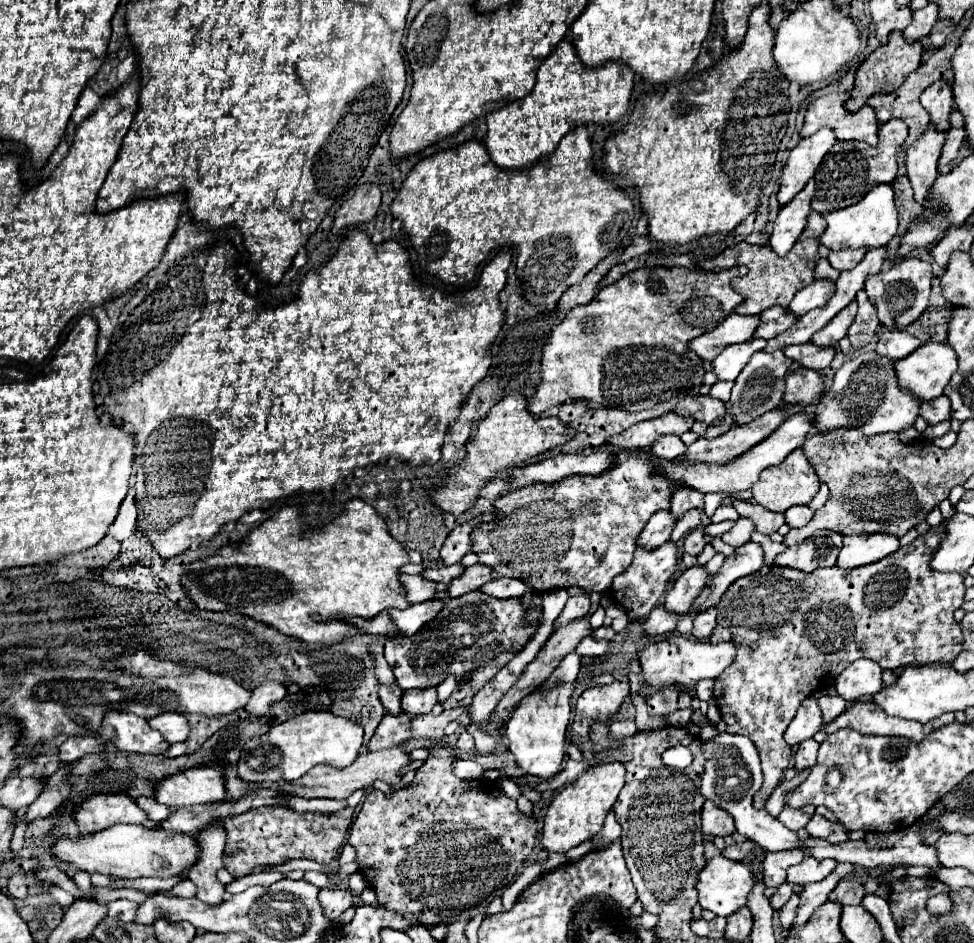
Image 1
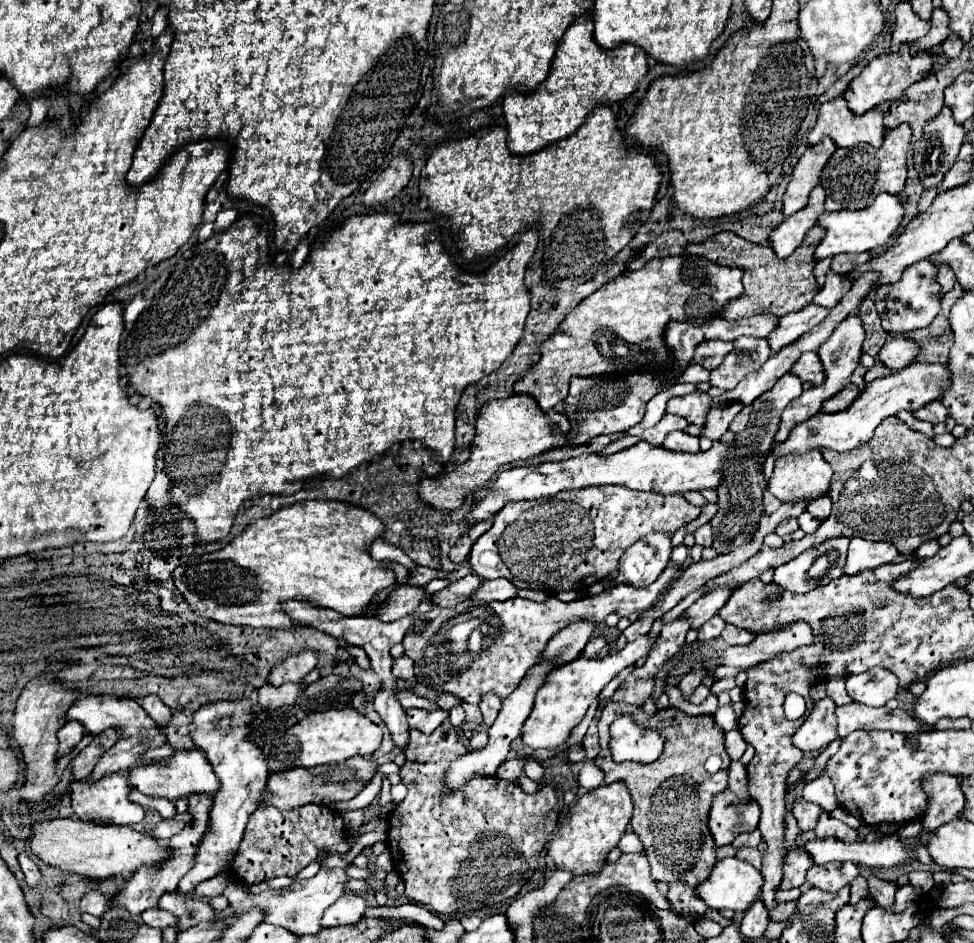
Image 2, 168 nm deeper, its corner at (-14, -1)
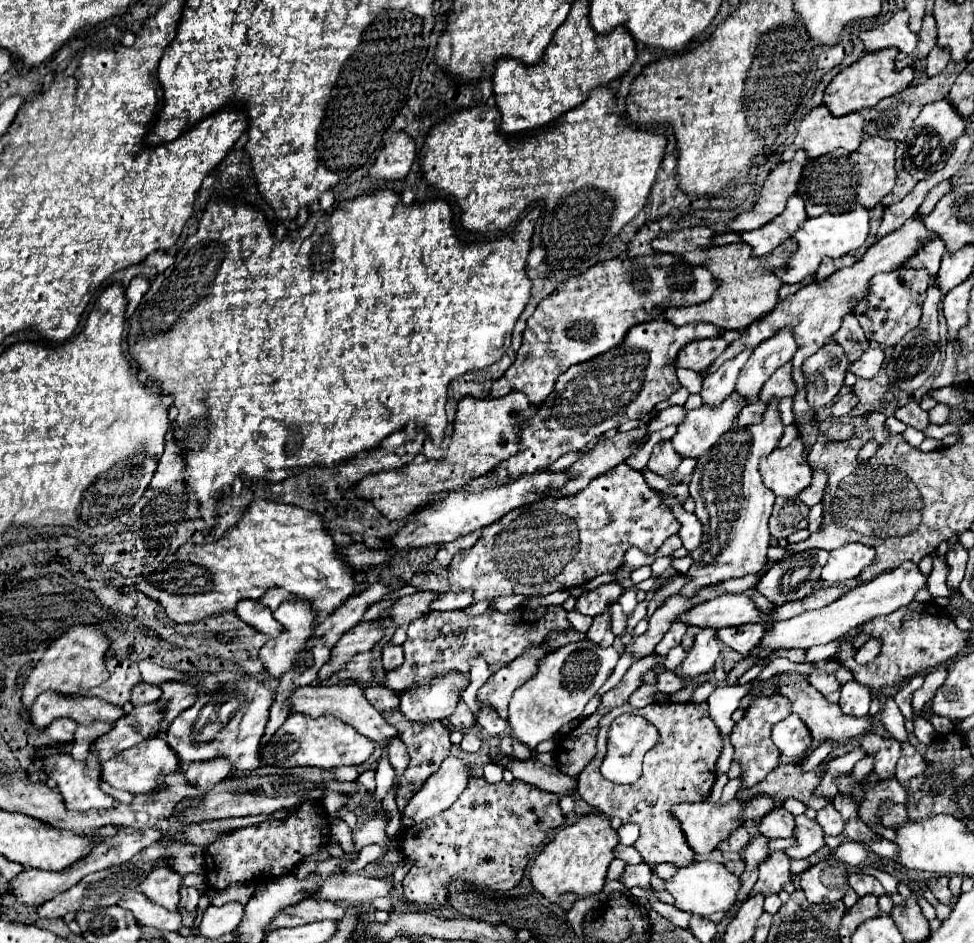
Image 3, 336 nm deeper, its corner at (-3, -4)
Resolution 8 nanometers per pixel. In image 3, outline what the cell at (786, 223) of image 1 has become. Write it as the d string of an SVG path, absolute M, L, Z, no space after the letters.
M795 194L791 196L791 200L787 200L787 208L781 216L777 216L775 220L757 230L743 232L741 238L753 248L753 256L757 258L769 256L779 244L789 240L805 220L807 220L805 202L799 194Z

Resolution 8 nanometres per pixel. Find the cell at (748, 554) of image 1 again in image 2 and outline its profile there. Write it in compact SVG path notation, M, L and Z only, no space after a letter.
M714 589L710 593L706 593L692 607L688 607L682 613L682 617L686 617L690 621L692 629L700 629L710 617L714 617L718 613L718 609L726 603L730 593L732 593L730 589Z

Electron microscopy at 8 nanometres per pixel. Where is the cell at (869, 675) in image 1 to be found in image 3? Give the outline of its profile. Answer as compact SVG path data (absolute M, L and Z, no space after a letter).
M849 680L841 686L841 700L839 706L843 708L845 714L851 716L865 716L869 712L873 692L869 686L859 684L855 680Z

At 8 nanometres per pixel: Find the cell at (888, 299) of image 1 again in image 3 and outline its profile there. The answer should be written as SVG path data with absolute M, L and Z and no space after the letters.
M905 266L871 278L871 288L869 288L863 304L859 304L859 308L855 308L855 312L853 312L857 316L863 332L867 334L867 338L875 340L883 346L895 346L907 332L911 332L919 324L921 304L925 300L927 286L929 286L927 272L917 270L917 268L905 268Z

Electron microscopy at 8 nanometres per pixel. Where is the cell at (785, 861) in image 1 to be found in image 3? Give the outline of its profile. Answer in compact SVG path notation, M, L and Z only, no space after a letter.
M771 852L771 856L759 864L759 880L753 886L753 894L779 894L785 884L793 882L791 858L785 852Z

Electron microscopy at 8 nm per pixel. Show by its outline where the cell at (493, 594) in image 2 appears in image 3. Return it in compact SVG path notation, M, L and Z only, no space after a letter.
M445 592L431 604L433 610L463 610L473 604L473 592Z

